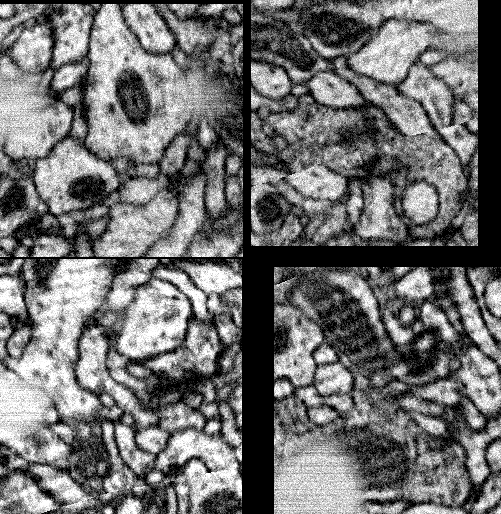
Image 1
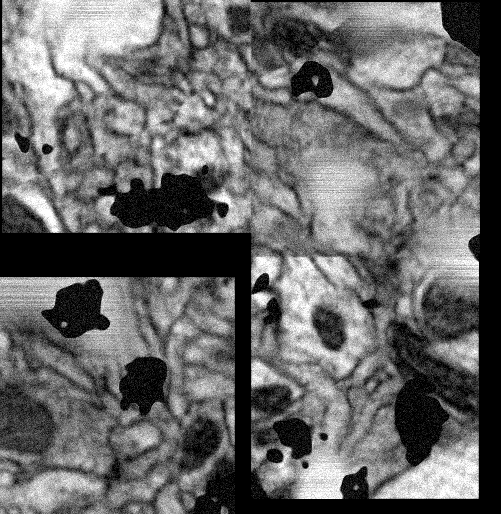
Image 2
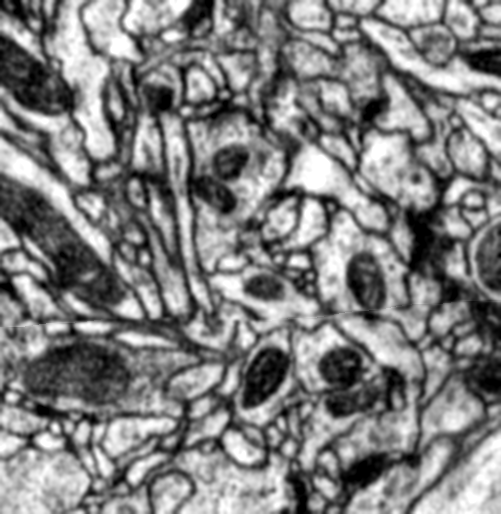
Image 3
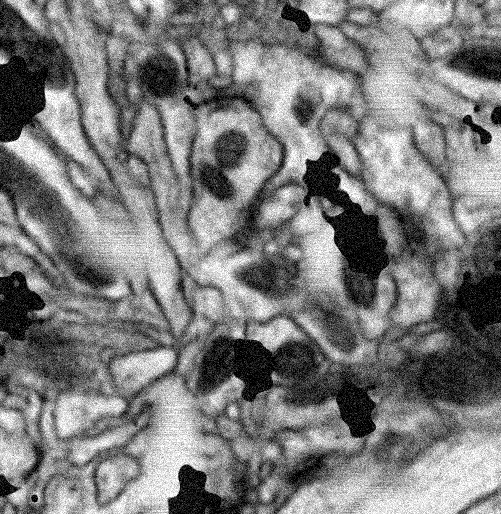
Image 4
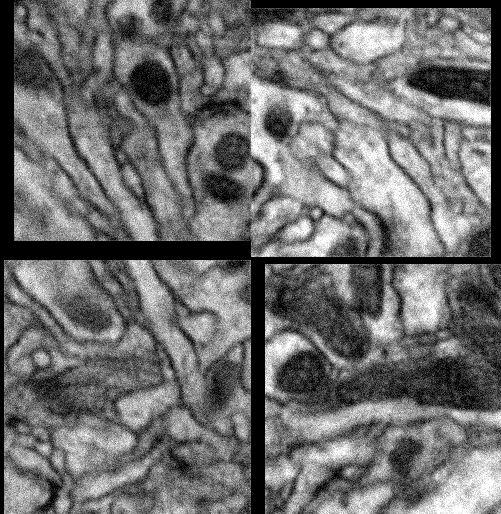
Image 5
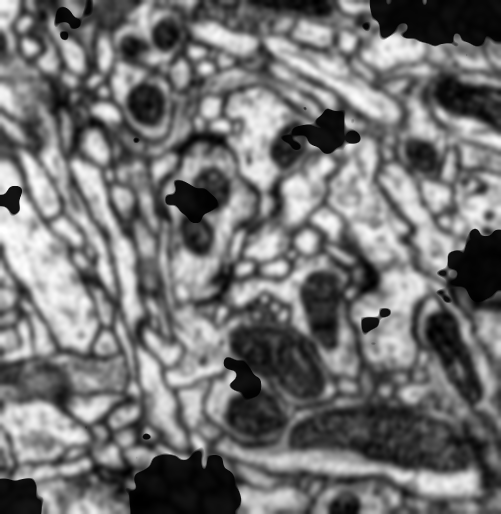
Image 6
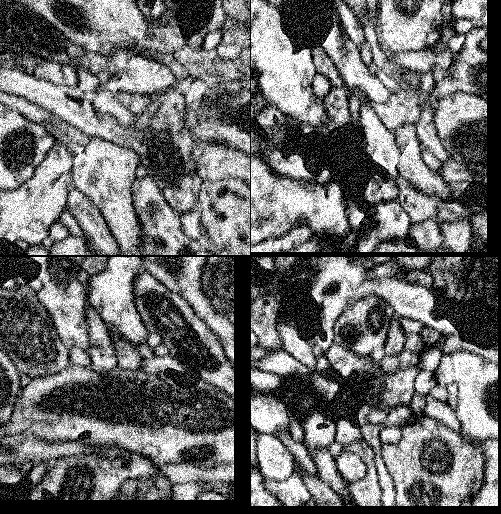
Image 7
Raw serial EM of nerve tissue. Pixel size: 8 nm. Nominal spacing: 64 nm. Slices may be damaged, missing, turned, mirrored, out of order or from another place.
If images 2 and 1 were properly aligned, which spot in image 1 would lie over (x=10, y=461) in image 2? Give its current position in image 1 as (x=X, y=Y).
(x=369, y=502)

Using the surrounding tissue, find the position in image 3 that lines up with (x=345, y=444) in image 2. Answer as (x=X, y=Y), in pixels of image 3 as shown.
(x=426, y=416)

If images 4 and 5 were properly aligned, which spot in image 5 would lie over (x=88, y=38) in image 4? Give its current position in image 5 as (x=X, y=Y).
(x=73, y=46)

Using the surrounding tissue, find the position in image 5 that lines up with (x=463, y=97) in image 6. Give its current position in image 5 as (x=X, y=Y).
(x=448, y=81)

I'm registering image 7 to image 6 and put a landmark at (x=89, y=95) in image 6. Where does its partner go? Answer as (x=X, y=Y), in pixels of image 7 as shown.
(x=312, y=379)

